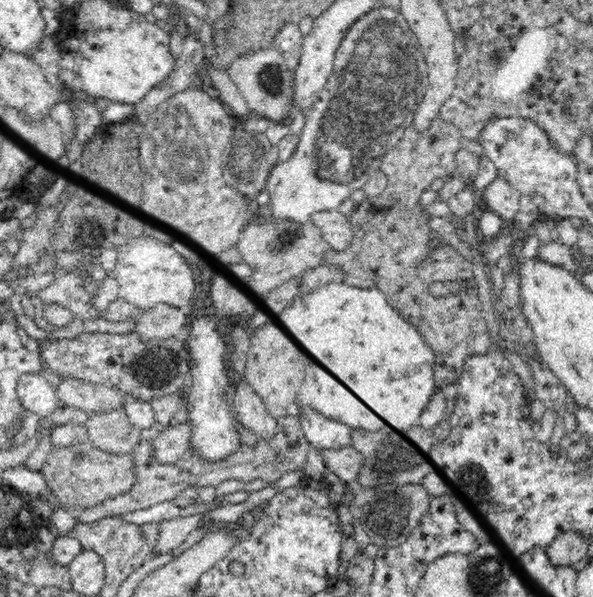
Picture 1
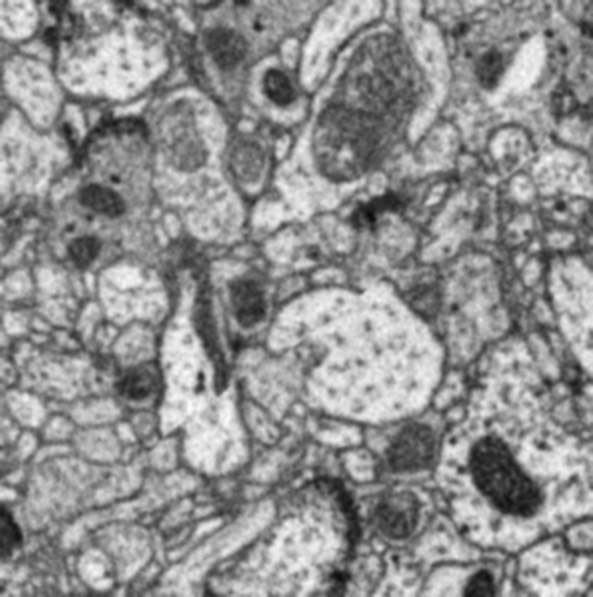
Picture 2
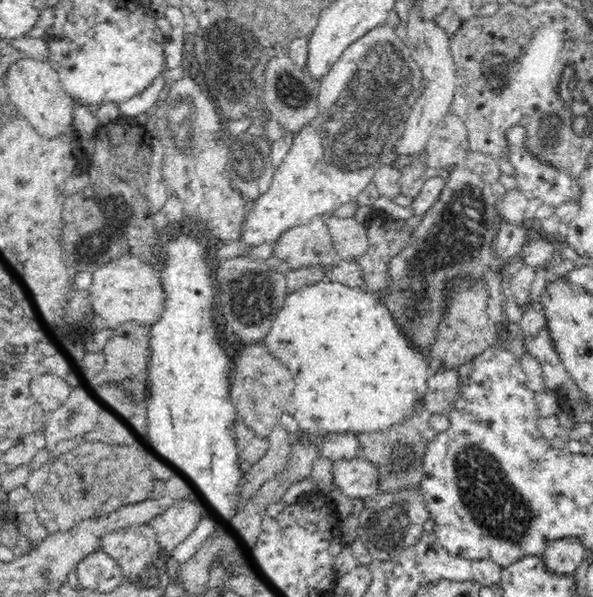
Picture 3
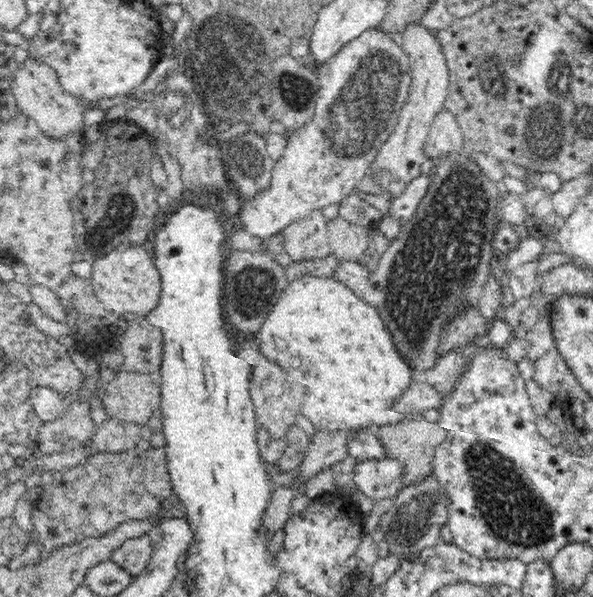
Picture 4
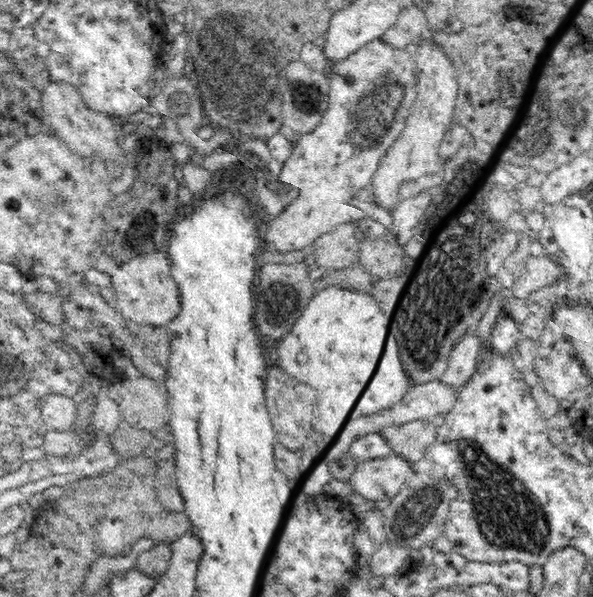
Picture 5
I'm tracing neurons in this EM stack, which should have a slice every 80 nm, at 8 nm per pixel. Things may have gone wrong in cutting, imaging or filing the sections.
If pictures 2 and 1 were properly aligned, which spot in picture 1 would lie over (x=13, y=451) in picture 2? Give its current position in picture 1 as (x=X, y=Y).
(x=26, y=439)

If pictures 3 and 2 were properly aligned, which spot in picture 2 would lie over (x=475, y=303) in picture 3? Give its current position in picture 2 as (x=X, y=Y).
(x=487, y=293)

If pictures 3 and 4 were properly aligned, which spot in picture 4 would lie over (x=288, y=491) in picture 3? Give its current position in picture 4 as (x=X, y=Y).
(x=305, y=486)

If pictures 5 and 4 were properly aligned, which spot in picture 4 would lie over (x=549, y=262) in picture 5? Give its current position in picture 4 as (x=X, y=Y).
(x=562, y=272)

